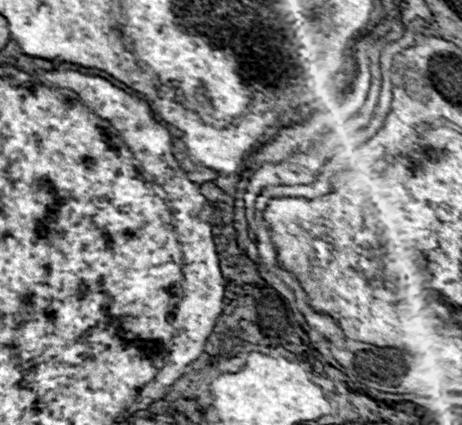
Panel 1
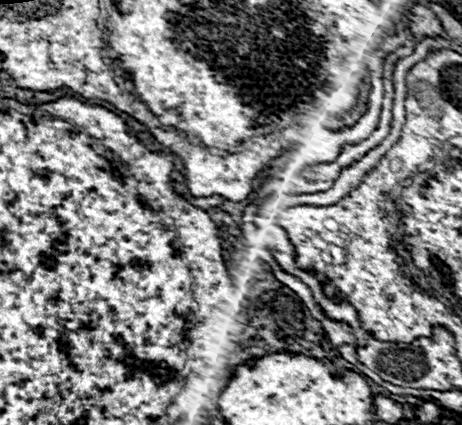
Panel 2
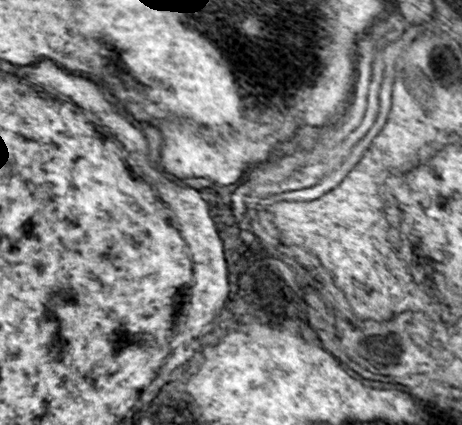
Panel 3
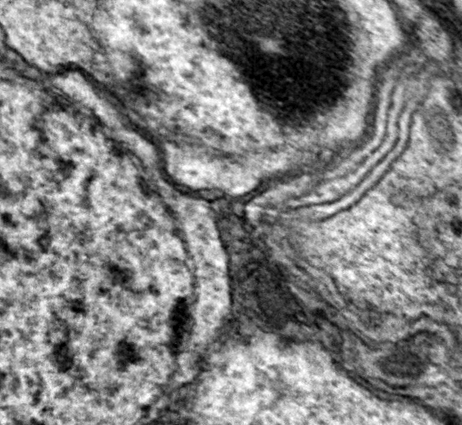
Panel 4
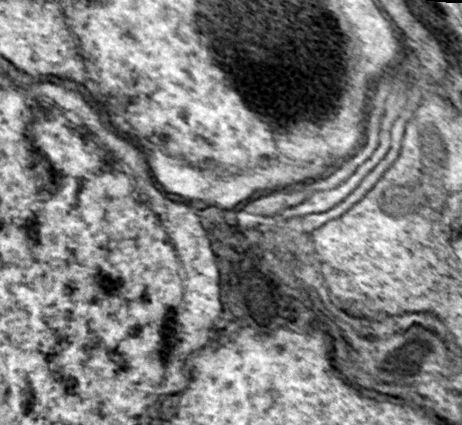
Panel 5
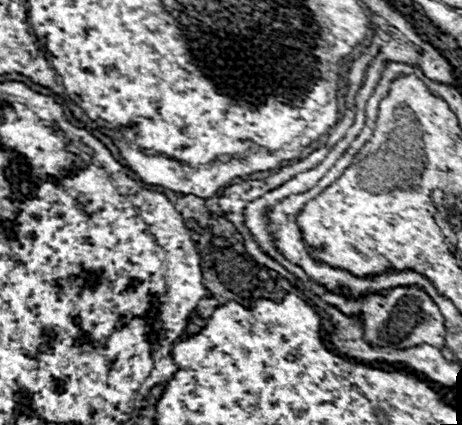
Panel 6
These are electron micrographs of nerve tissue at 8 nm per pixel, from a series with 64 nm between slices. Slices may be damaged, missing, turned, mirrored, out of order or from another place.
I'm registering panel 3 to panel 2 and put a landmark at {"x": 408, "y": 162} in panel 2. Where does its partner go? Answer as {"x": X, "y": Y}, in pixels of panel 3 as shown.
{"x": 391, "y": 150}

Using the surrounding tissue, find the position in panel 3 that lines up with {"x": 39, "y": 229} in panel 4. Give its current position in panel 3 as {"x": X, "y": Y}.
{"x": 23, "y": 214}

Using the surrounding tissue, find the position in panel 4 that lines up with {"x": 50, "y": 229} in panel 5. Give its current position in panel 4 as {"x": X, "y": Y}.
{"x": 59, "y": 220}

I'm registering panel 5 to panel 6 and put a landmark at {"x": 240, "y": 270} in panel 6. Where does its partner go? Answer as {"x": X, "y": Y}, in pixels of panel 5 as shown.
{"x": 256, "y": 285}

